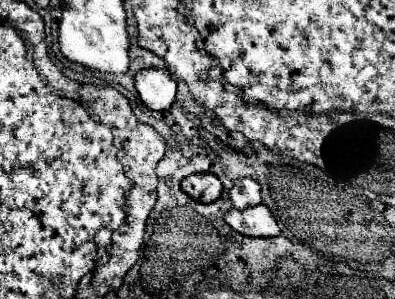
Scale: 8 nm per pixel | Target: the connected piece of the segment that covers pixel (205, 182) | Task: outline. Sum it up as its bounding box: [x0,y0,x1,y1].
[182,173,222,203]

